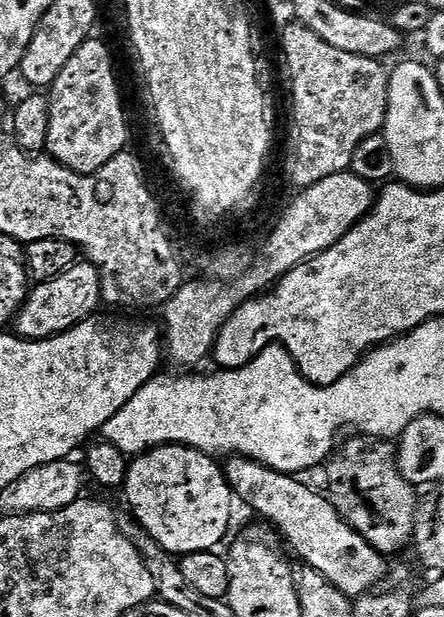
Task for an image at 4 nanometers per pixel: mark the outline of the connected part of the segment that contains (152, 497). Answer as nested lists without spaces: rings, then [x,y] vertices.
[[[164,445],[138,455],[128,468],[123,492],[132,505],[137,521],[144,527],[143,532],[154,538],[160,547],[176,557],[196,552],[213,552],[225,539],[232,523],[234,492],[223,468],[211,456],[184,445]]]

